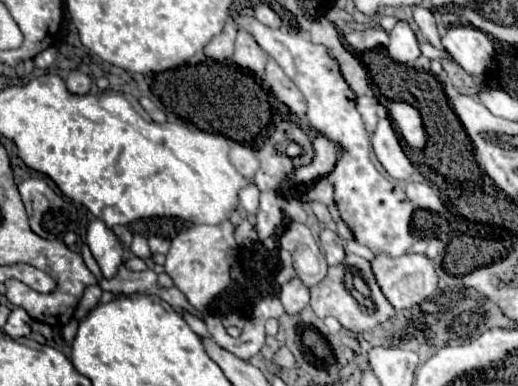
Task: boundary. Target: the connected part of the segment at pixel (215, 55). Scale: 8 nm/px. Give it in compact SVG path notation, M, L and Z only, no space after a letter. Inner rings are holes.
M228 21L226 27L224 27L224 31L222 31L218 37L214 37L214 39L206 45L204 53L206 53L208 57L212 57L212 59L218 59L218 61L222 61L222 59L230 59L232 53L234 53L236 31L238 31L236 25L234 25L232 21Z

